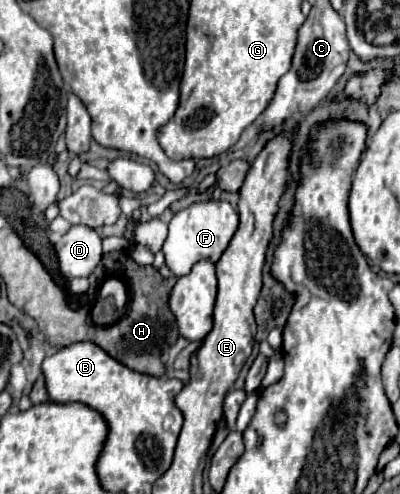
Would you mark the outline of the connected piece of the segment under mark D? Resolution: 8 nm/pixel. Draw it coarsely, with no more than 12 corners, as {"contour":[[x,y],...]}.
{"contour":[[72,226],[56,244],[64,278],[90,276],[102,240]]}

